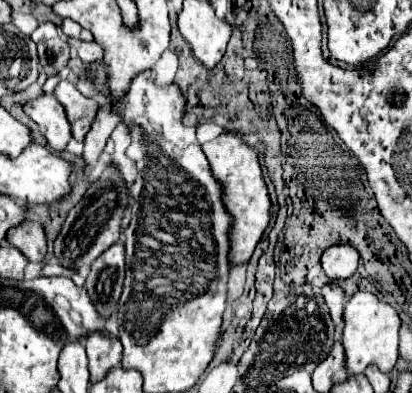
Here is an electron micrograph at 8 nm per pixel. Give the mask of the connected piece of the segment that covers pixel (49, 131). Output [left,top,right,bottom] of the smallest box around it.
[25,94,73,152]

